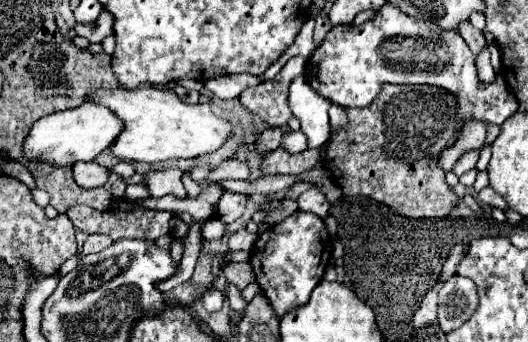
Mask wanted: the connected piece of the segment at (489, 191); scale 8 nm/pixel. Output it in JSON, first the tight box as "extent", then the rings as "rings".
{"extent":[478,185,510,213],"rings":[[[490,185],[478,193],[478,199],[480,199],[482,203],[490,205],[490,207],[496,207],[496,209],[504,211],[504,213],[510,209],[510,207],[508,207],[508,203],[506,203],[506,201],[504,201],[504,199],[502,199],[502,197],[500,197],[500,195],[490,187]]]}

